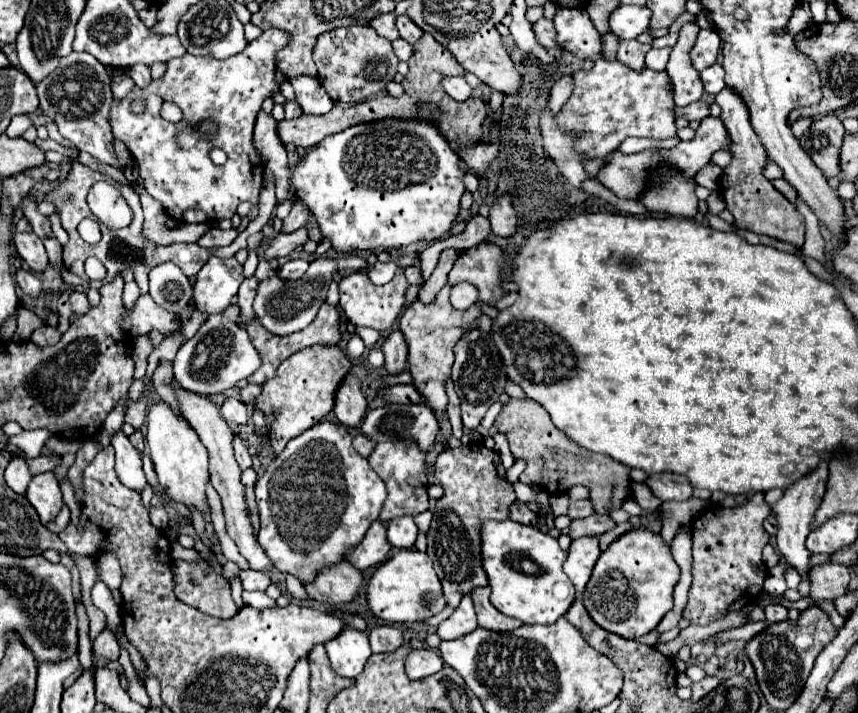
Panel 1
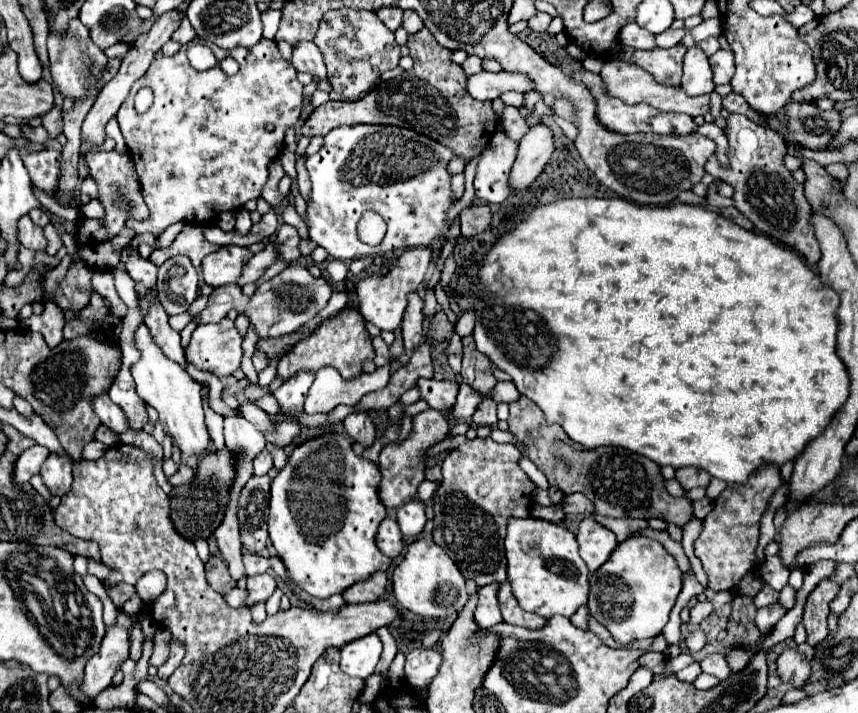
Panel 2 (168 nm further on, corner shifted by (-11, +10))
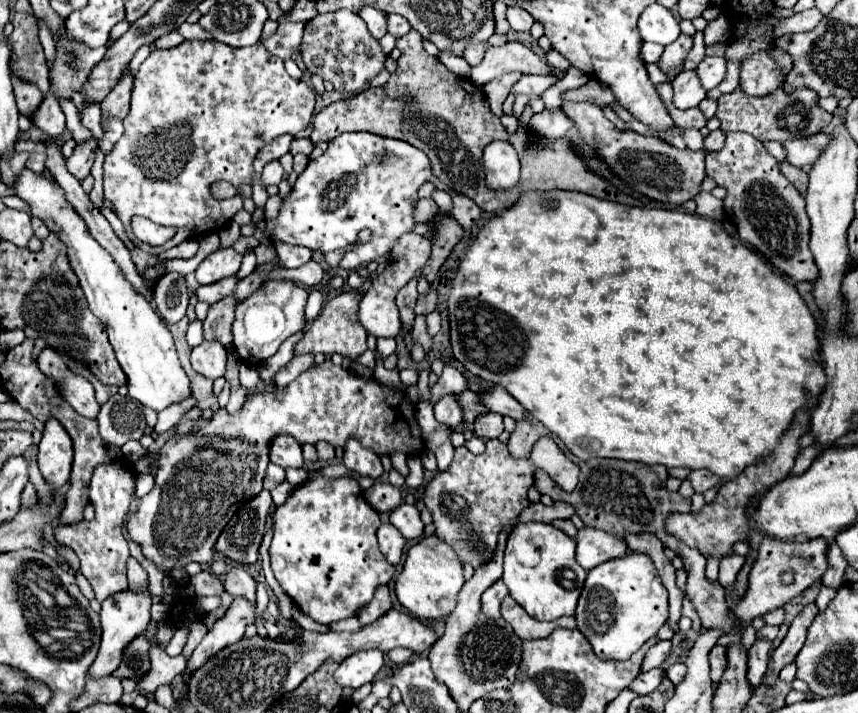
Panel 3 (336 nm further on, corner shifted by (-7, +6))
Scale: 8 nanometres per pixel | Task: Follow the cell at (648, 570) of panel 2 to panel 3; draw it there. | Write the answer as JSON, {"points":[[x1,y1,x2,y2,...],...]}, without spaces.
{"points":[[628,552,622,558,608,560,588,572,584,590,576,608,578,630,588,638,594,648,594,654,600,660,626,660,630,658,646,640,658,634,660,626,668,620,668,590,658,580,658,572,654,562,646,554]]}

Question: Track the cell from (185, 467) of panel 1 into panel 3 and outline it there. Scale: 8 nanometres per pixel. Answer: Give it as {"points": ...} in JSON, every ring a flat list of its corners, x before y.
{"points":[[24,168,22,176,14,184,14,194,26,200,32,208,32,216,42,218,46,226,58,232,68,246,70,266,80,280,88,306,106,326,116,360,128,376,128,394,154,412,162,412,164,408,190,398,190,380,178,362,170,330,162,324,148,300,140,298,140,294,132,290,132,284,124,280,110,254,88,234,84,220,76,214,76,210,72,210,72,206,68,206,68,200,58,184,48,180,44,174,32,174]]}

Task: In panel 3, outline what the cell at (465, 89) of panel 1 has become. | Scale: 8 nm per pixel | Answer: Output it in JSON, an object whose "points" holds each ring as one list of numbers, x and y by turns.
{"points":[[522,76,514,86,512,86,512,94,520,96,542,96,544,90,548,86,552,86,556,82,556,78,548,78,548,76]]}

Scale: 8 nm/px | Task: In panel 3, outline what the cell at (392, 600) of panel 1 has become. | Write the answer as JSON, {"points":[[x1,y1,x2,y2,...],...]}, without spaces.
{"points":[[426,536,406,552,404,568,396,580,396,598,398,602,416,618,420,620,440,620,452,614,458,602,458,592,464,584,462,566,456,558,456,552,446,544,440,542,436,536]]}

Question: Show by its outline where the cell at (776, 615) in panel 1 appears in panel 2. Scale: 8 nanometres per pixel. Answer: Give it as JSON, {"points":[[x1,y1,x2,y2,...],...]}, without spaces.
{"points":[[772,604,772,606,760,608,760,610,756,612,756,618,754,618,756,628,760,630,760,634,766,636,766,632,772,630,772,626,784,616,784,612,786,612,786,610,784,610,780,604]]}

